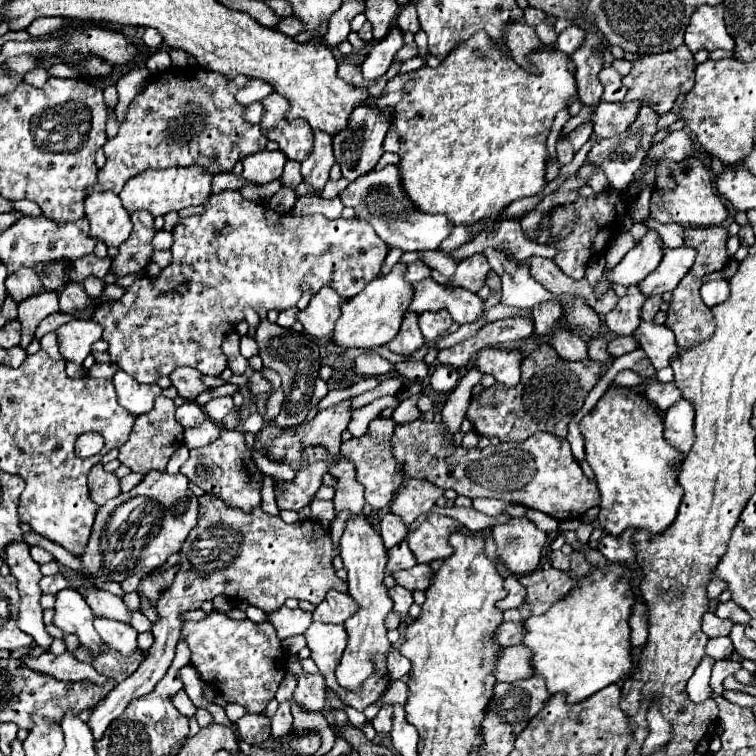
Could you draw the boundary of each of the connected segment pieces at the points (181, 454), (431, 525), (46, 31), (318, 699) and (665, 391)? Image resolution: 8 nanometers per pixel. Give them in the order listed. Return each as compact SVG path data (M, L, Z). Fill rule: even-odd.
M180 446L180 448L172 454L172 458L170 458L170 462L168 462L166 472L176 474L176 472L178 472L178 468L180 468L186 460L188 460L188 448L186 448L186 446Z
M432 514L422 522L412 536L408 538L408 546L416 558L416 562L432 562L432 560L446 560L452 556L452 546L448 542L454 530L462 530L468 534L466 526L456 522L454 518Z
M38 18L38 20L34 20L30 26L28 26L28 34L32 36L32 38L48 38L50 34L54 34L54 32L58 32L58 30L62 30L64 28L64 20L62 18Z
M304 674L298 676L298 686L292 694L292 700L300 702L304 710L316 710L324 714L324 678L320 674Z
M652 382L646 388L646 398L662 412L666 412L672 404L676 404L682 398L682 392L676 388L674 382L670 384L660 384L660 382Z

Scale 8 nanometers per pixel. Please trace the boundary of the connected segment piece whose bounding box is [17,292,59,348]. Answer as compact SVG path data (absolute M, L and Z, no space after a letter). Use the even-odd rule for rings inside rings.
M38 292L36 296L24 300L17 310L17 318L22 326L20 346L28 348L40 322L48 315L59 311L59 298L56 292Z

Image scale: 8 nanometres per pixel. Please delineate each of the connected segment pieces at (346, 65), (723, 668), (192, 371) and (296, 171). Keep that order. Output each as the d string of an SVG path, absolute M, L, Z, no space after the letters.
M340 62L338 64L338 76L354 86L366 86L364 76L360 74L360 66L358 64L350 64L350 62Z
M728 658L728 660L718 660L718 662L714 664L714 668L712 668L712 680L710 680L712 690L714 690L716 694L722 694L722 692L724 692L724 686L722 686L724 678L732 676L738 668L740 668L740 664L734 662L734 660L730 660L730 658Z
M182 366L182 368L176 368L168 378L172 382L172 386L178 390L178 394L186 400L194 400L198 394L202 394L206 390L206 386L202 384L200 380L200 372L196 368L188 368L188 366Z
M288 160L286 166L284 166L284 172L282 172L282 176L280 176L280 182L282 182L282 186L286 186L286 188L296 188L296 186L302 182L300 162Z

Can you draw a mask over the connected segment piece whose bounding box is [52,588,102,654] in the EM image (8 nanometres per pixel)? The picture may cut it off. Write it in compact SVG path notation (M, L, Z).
M64 588L56 594L54 604L54 626L58 626L62 632L76 634L80 644L90 648L94 654L98 654L102 646L102 638L94 630L94 614L90 606L86 604L84 596L72 588Z

